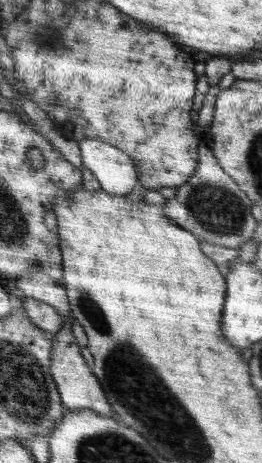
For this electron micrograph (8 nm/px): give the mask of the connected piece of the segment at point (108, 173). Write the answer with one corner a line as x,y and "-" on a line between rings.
82,138
78,142
83,166
92,171
101,189
110,195
130,194
139,181
132,157
99,139

